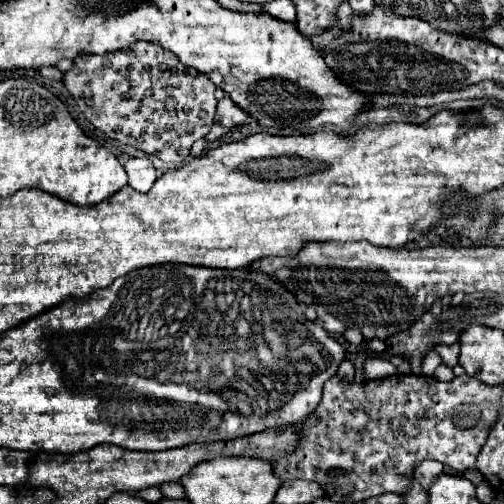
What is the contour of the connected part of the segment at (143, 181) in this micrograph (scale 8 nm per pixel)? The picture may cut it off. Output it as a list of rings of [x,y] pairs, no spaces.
[[[131,158],[131,160],[127,160],[125,172],[129,176],[127,184],[137,192],[149,192],[149,188],[157,180],[157,170],[153,168],[149,158]]]

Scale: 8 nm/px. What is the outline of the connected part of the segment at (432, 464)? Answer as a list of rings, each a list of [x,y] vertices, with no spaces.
[[[424,460],[417,465],[413,478],[420,483],[425,491],[428,491],[430,484],[444,472],[444,465],[433,460]]]

